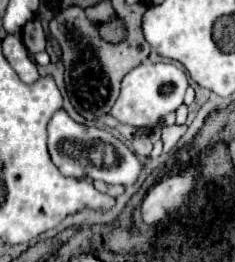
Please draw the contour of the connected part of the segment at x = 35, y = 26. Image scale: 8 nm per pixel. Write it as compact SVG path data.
M28 20L26 22L24 32L22 32L22 40L24 40L24 46L28 48L30 54L42 52L46 48L46 34L44 34L40 20Z

